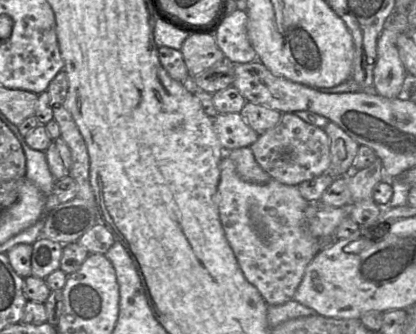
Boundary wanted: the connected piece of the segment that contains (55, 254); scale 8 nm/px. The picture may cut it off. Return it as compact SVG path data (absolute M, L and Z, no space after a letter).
M40 237L32 244L31 275L46 279L53 271L60 269L63 244Z

